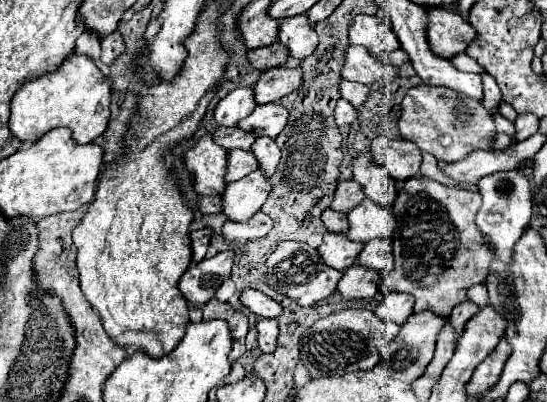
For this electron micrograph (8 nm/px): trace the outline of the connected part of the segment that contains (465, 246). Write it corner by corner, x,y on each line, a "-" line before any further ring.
411,177
403,183
399,189
399,195
393,203
393,217
397,221
397,229
393,229
393,257
395,267
391,269
389,277
385,279
385,285
389,291
401,291
411,293
415,297
413,313
421,311
433,311
441,313
441,317
449,317
451,309
465,301
465,291
473,283
483,283
489,273
491,253
483,243
481,233
475,225
475,213
481,207
481,195
461,189
449,189
443,183
437,183
429,177

